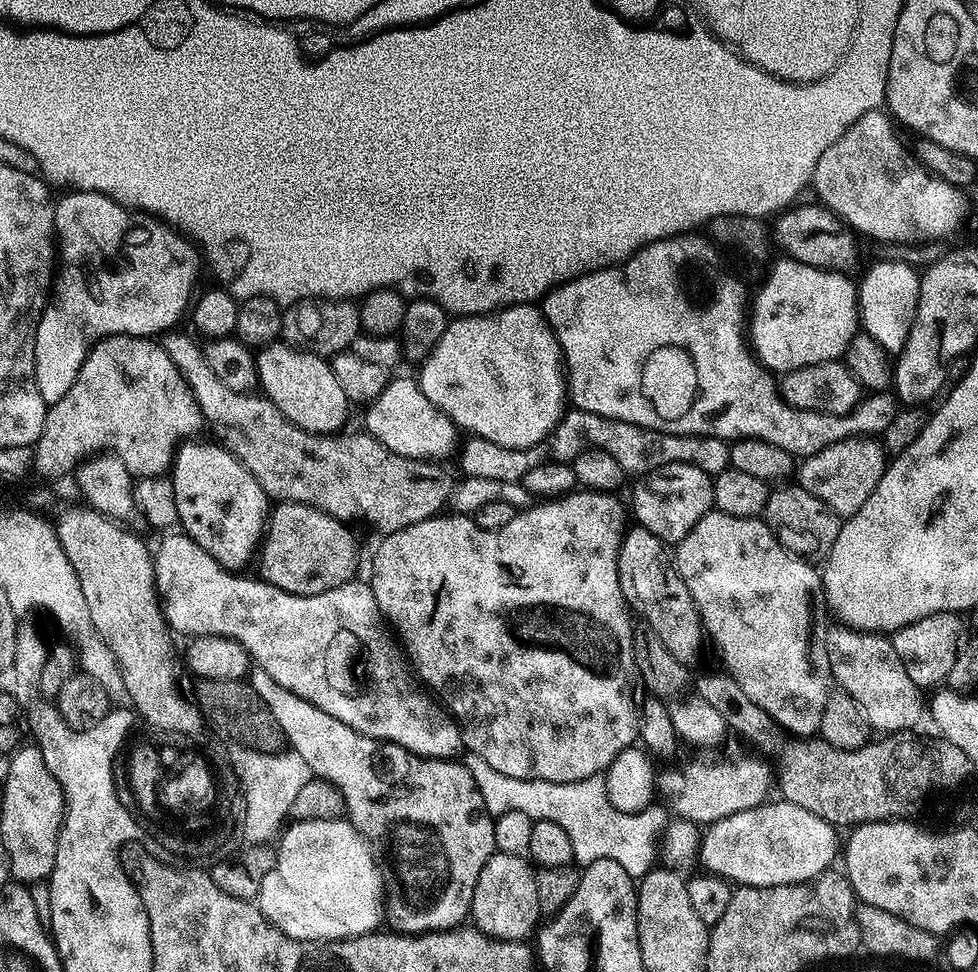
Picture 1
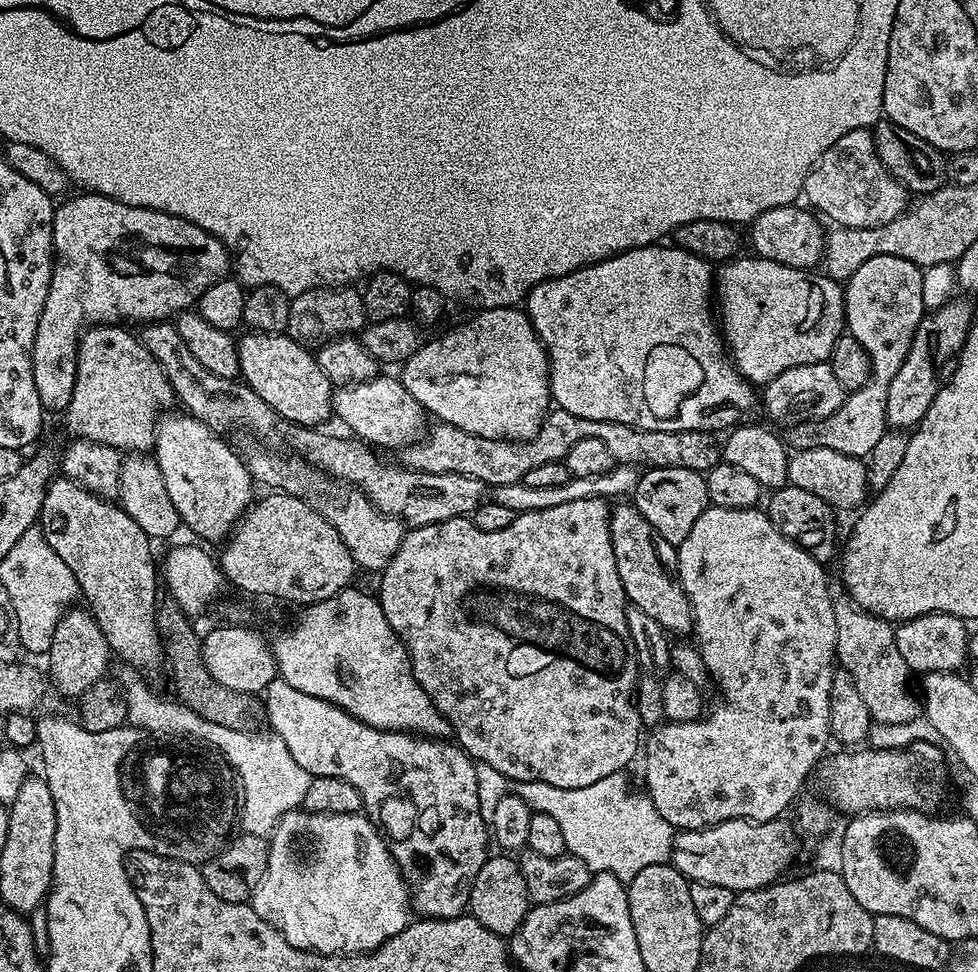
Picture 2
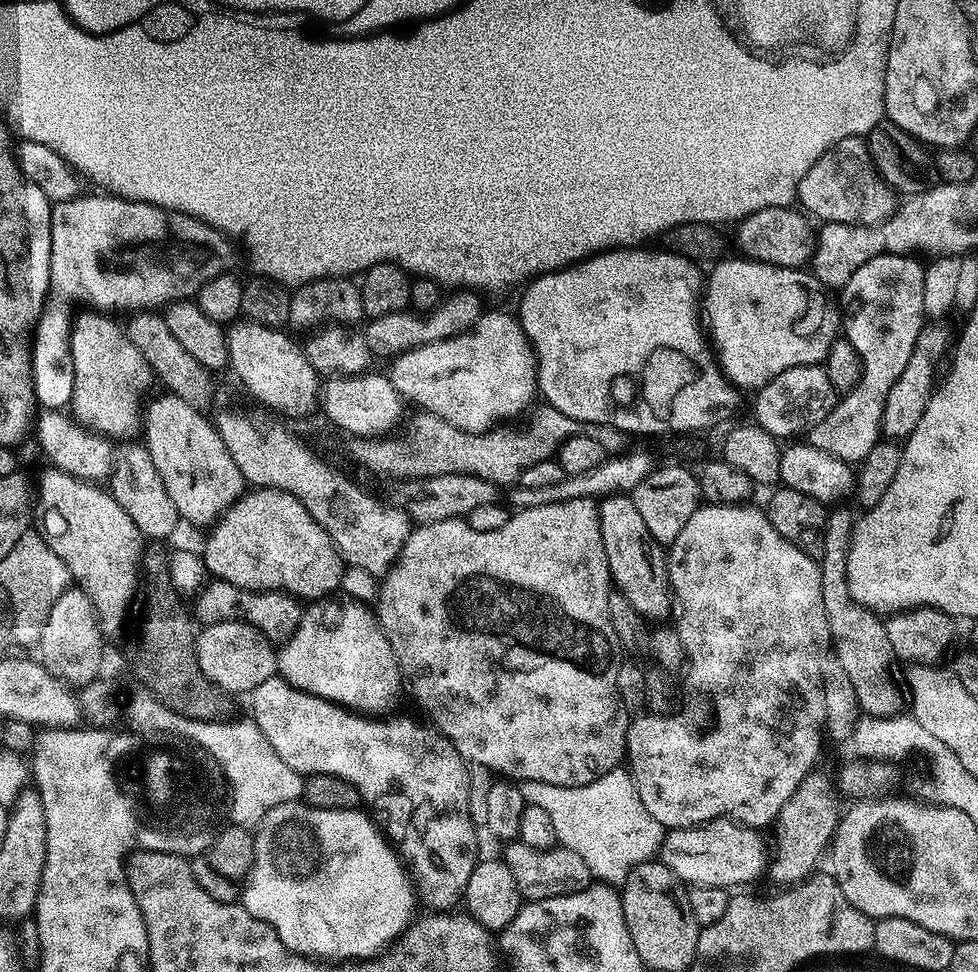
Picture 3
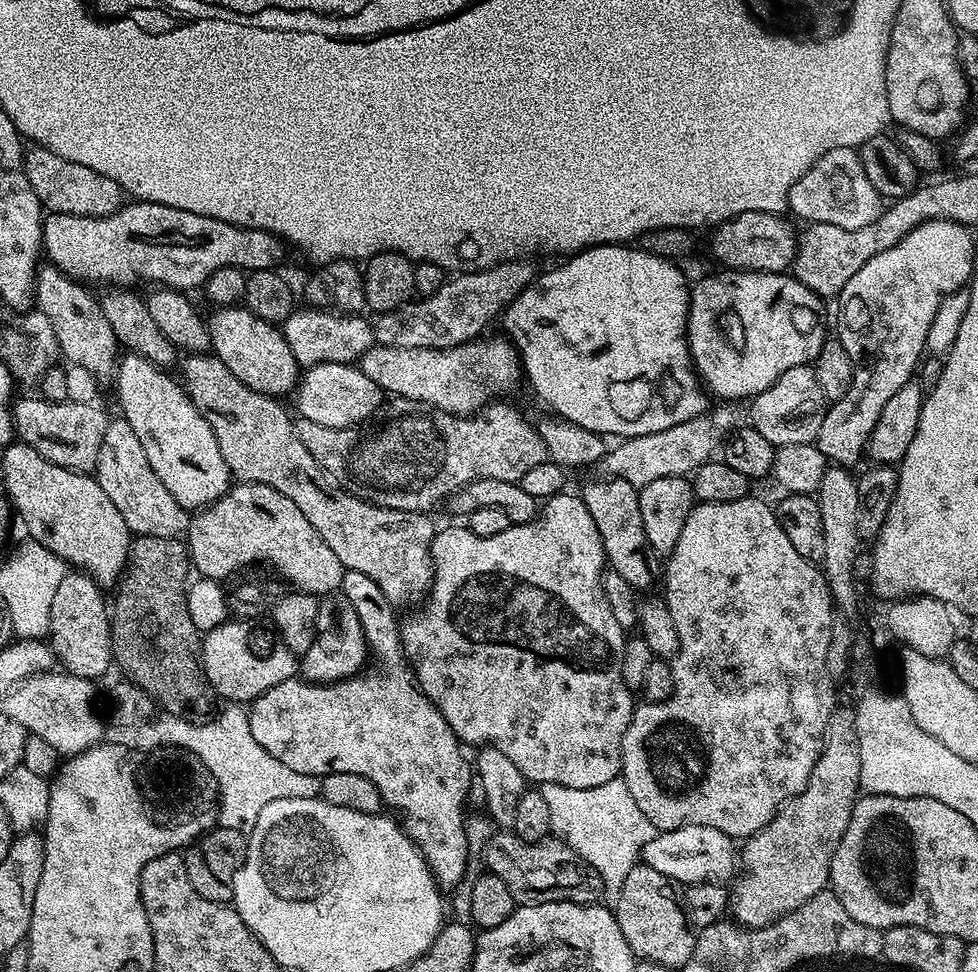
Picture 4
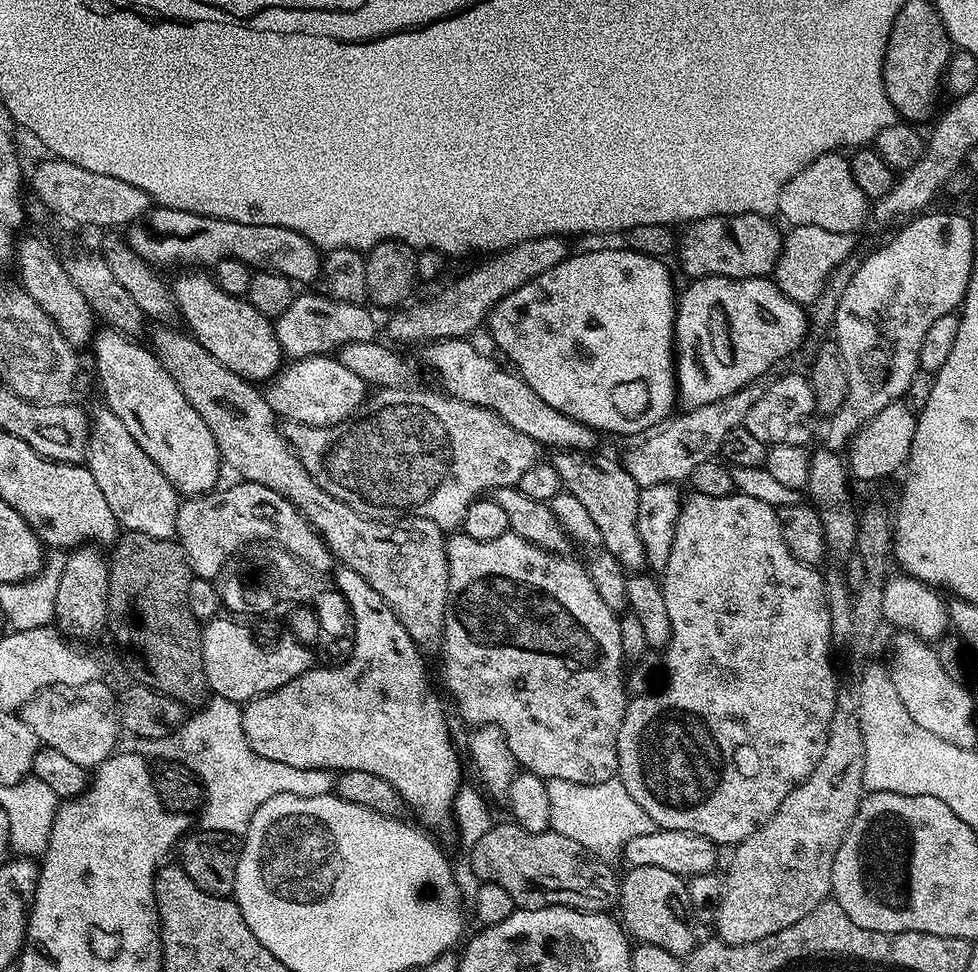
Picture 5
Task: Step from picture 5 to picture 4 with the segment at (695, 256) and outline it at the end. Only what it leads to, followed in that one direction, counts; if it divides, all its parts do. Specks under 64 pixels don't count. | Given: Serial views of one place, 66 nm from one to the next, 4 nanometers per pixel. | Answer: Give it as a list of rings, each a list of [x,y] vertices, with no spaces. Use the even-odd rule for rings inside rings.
[[[747,212],[726,220],[715,229],[712,252],[728,270],[742,272],[783,272],[787,273],[796,258],[797,233],[792,233],[783,215],[775,212]]]

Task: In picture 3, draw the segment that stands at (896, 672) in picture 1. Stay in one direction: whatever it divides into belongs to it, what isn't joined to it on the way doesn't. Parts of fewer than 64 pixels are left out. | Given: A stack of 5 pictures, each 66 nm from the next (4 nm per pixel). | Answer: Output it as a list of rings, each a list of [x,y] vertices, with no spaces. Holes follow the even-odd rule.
[[[832,508],[828,513],[828,521],[824,527],[824,554],[819,557],[818,563],[822,574],[822,596],[826,606],[826,614],[830,622],[832,631],[832,642],[835,655],[842,662],[842,667],[850,678],[850,683],[854,686],[854,694],[858,694],[861,713],[870,716],[894,716],[905,707],[906,696],[898,685],[892,681],[892,647],[890,638],[886,635],[884,620],[877,613],[871,610],[862,602],[856,600],[851,593],[851,586],[848,582],[848,551],[852,549],[852,531],[856,529],[857,517],[852,516],[848,508]]]

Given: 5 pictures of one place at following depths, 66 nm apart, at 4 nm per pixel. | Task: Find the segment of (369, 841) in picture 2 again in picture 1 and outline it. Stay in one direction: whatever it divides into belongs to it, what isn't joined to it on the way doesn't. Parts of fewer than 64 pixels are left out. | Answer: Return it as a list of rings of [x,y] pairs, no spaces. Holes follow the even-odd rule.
[[[347,819],[330,822],[298,820],[289,823],[279,837],[276,865],[262,882],[258,907],[273,926],[295,940],[323,942],[365,936],[367,932],[377,931],[381,927],[380,919],[386,916],[386,892],[384,894],[384,880],[380,877],[379,867],[372,845]]]

